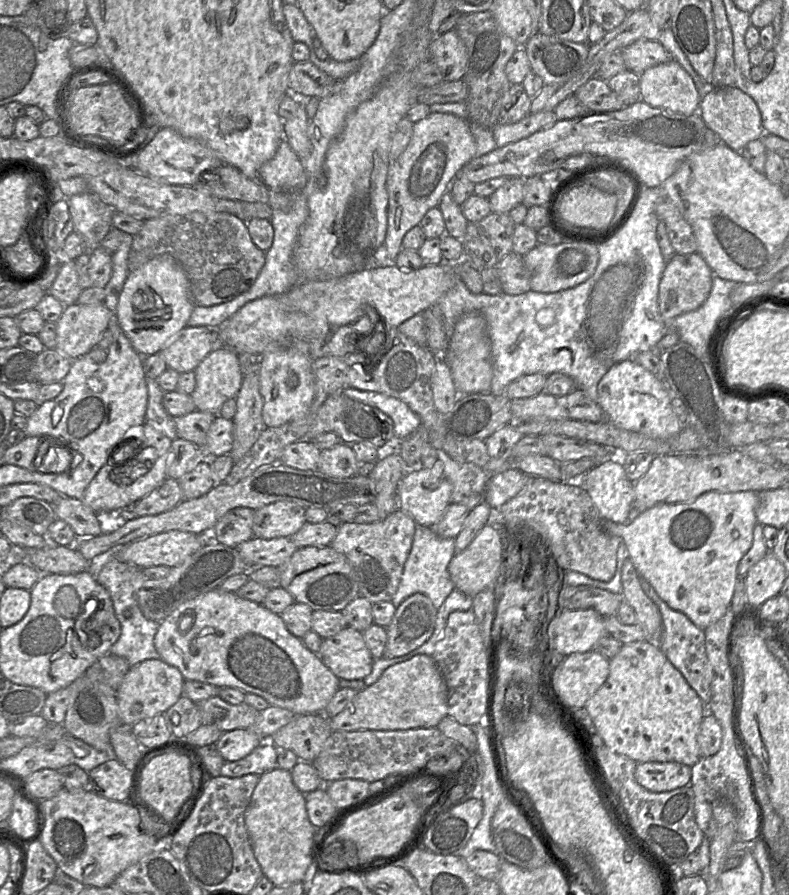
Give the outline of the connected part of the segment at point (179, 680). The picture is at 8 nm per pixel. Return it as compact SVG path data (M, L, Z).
M161 659L145 660L131 666L116 691L121 725L132 727L143 719L164 714L183 696L184 682L181 672Z

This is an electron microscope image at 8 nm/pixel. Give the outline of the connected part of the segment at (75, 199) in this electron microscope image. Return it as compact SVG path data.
M91 191L73 195L67 201L74 231L84 239L87 251L93 251L113 227L115 209Z

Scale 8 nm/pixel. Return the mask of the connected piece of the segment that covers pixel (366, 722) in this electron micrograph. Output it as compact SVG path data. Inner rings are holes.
M417 655L386 669L376 683L358 692L341 713L329 719L329 723L333 732L408 730L435 728L447 715L445 680L431 656Z

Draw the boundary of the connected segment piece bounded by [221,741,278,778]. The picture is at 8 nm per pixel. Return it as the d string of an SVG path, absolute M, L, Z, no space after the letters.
M264 741L248 756L234 762L225 762L221 768L221 776L238 778L247 774L262 774L278 768L278 748L269 741Z

